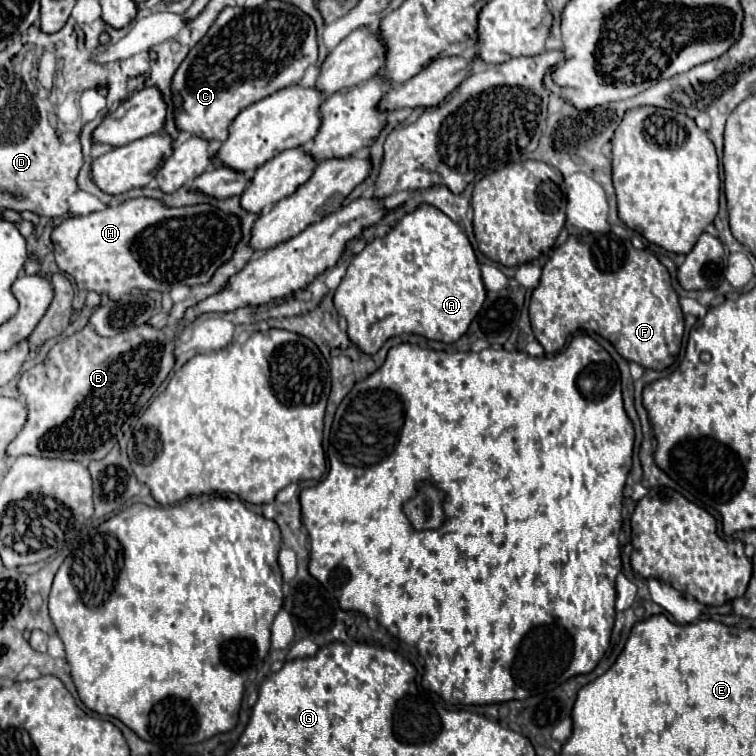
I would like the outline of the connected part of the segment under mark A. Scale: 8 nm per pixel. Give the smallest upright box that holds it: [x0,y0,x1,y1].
[334,204,486,354]

